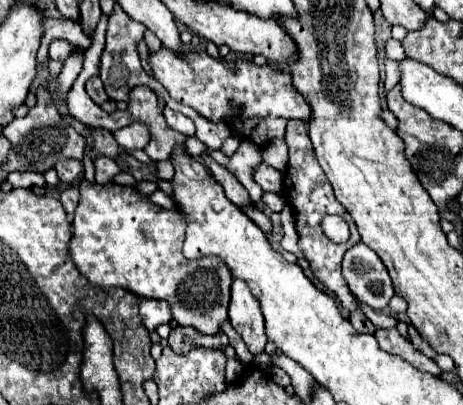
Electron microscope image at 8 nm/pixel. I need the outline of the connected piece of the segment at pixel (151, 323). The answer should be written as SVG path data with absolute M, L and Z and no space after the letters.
M142 299L140 303L140 315L144 321L144 327L154 331L162 323L172 321L172 309L168 309L166 301L152 301L152 299Z

